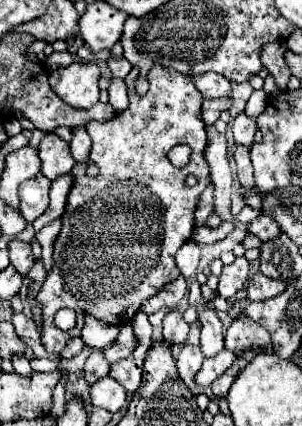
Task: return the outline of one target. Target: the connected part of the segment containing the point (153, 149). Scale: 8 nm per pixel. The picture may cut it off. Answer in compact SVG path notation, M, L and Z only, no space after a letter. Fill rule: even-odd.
M161 65L151 67L147 73L149 91L139 95L135 91L135 81L139 73L133 67L125 79L129 91L129 107L117 113L109 121L91 121L85 129L93 141L89 161L99 167L99 175L95 179L87 177L87 163L77 163L71 169L73 185L67 195L67 205L61 215L63 227L55 239L53 251L53 269L47 273L41 291L37 293L37 301L43 309L43 327L41 327L41 343L49 355L59 355L69 339L81 337L83 329L83 313L91 313L95 319L109 325L127 325L133 321L135 313L141 309L143 301L159 293L165 285L173 283L179 277L179 269L175 265L177 249L187 243L195 229L195 207L201 191L211 183L209 167L203 159L205 149L205 123L201 119L201 103L203 95L195 87L189 75L181 75L173 69L165 69ZM175 145L189 145L193 149L191 161L187 167L177 169L167 159L167 153ZM193 173L199 181L195 187L185 185L185 177ZM63 307L77 311L77 323L73 329L63 331L55 325L55 313Z

